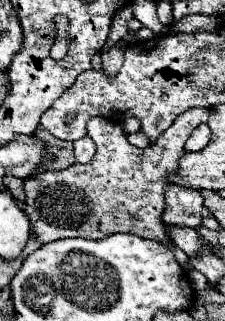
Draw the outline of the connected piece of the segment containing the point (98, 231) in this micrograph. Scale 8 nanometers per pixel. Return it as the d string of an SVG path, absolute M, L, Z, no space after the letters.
M192 108L176 118L176 122L152 146L134 148L126 140L126 132L118 122L108 118L90 118L88 136L96 144L96 154L88 164L74 164L66 170L40 172L24 180L24 214L28 216L36 238L42 244L60 238L106 238L116 232L136 234L172 244L162 222L166 206L166 188L184 154L184 144L192 130L208 120L208 108Z

